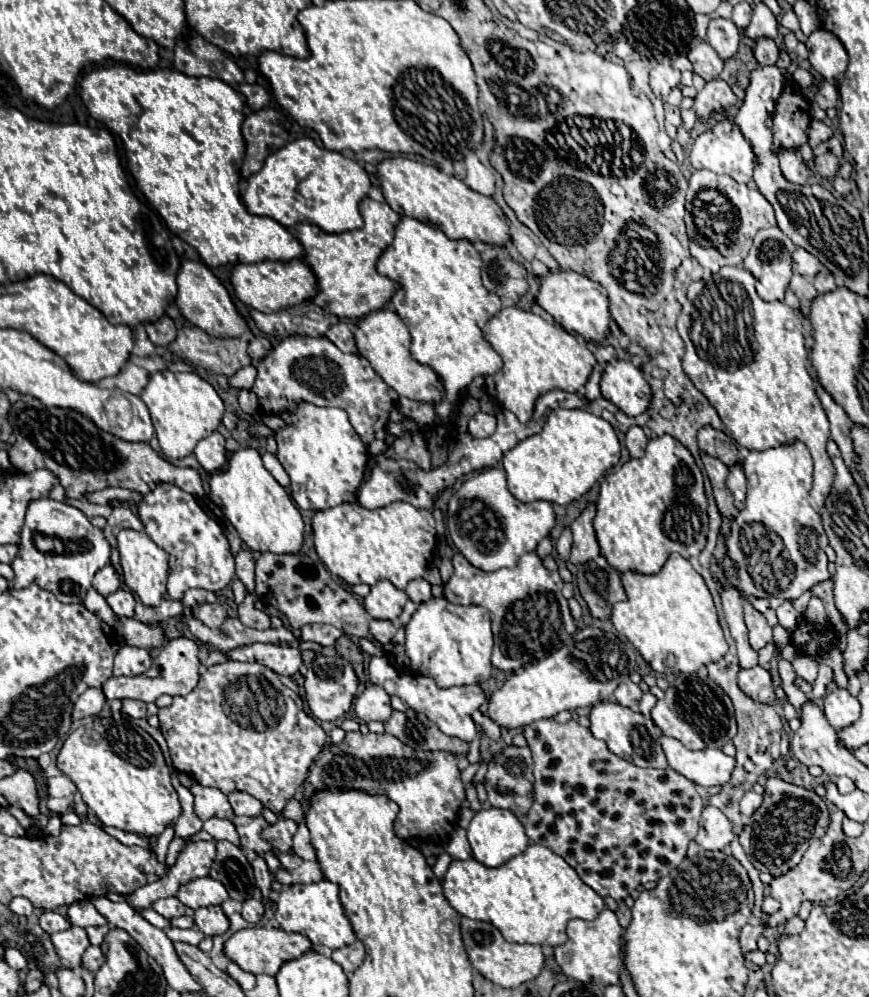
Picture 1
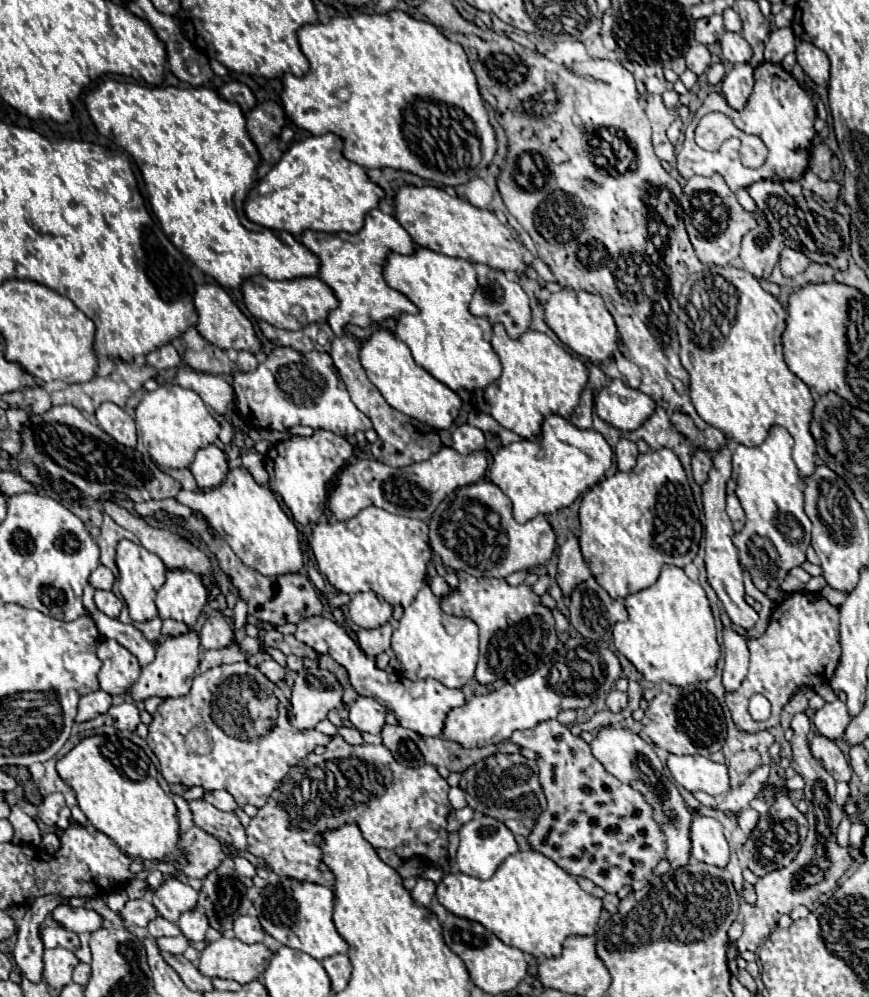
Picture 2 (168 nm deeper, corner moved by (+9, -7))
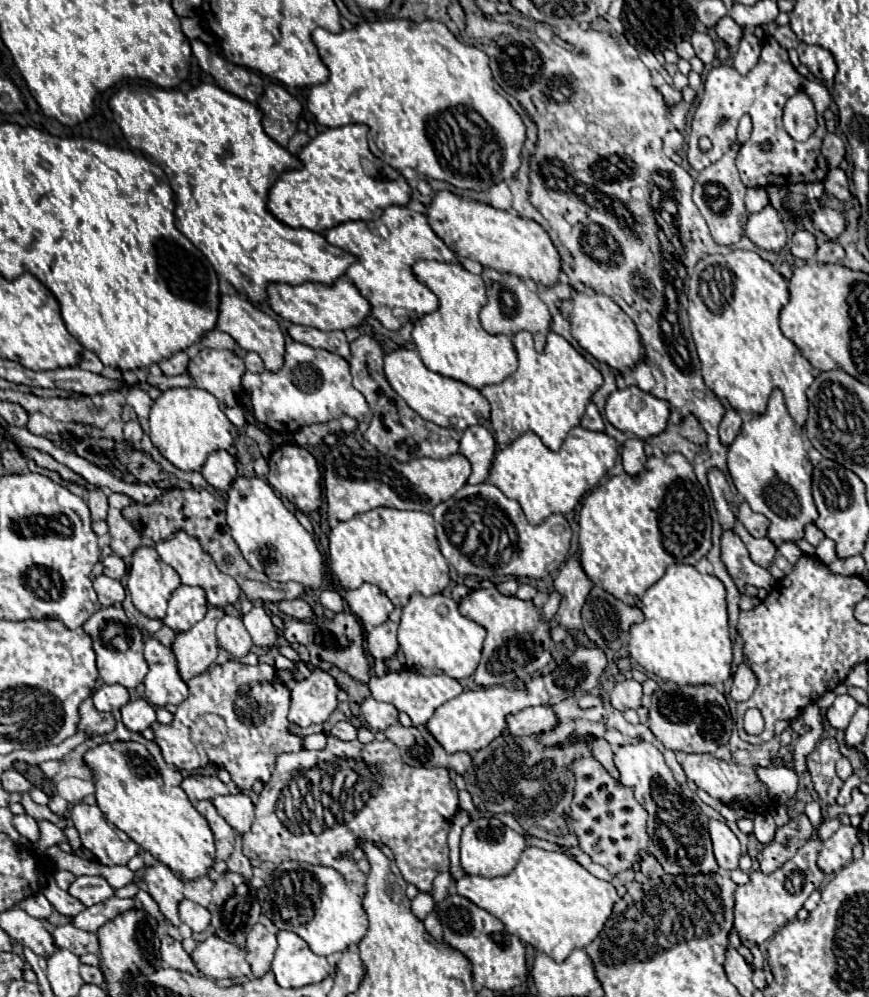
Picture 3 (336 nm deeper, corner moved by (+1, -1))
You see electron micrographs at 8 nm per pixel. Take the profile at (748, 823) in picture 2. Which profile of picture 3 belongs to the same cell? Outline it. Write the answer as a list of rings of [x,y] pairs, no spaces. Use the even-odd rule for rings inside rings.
[[[757,813],[755,815],[753,835],[759,839],[761,845],[769,845],[769,841],[773,841],[773,837],[775,837],[775,831],[777,831],[777,825],[769,813]]]

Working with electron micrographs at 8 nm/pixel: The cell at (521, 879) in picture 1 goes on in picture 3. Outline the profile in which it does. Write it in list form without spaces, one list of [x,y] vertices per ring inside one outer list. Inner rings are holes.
[[[527,847],[513,873],[509,873],[507,877],[487,879],[479,875],[463,875],[455,883],[455,889],[459,895],[473,901],[477,907],[501,919],[511,935],[519,937],[523,943],[533,945],[537,951],[549,955],[557,963],[565,961],[573,949],[585,949],[601,933],[605,921],[611,917],[615,901],[619,899],[613,883],[593,877],[585,867],[581,867],[577,861],[563,853],[551,853],[537,847]]]

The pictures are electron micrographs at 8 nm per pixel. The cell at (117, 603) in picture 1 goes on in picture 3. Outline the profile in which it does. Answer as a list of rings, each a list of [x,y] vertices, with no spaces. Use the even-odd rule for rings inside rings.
[[[99,575],[93,579],[93,587],[99,595],[99,601],[103,607],[107,605],[115,605],[121,603],[125,599],[125,589],[121,587],[121,583],[117,579],[111,579],[107,575]]]

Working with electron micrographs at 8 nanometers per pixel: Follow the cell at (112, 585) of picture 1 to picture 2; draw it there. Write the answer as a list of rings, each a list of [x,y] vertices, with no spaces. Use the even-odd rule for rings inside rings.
[[[99,565],[99,567],[91,573],[91,577],[89,577],[89,583],[91,583],[95,589],[111,589],[111,587],[113,587],[113,581],[115,581],[115,577],[113,577],[113,573],[111,573],[105,565]]]

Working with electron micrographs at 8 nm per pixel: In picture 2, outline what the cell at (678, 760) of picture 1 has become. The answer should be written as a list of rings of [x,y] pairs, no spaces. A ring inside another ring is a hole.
[[[669,755],[665,765],[671,777],[691,793],[705,791],[709,795],[721,795],[729,791],[729,775],[725,763],[715,763],[703,755]]]

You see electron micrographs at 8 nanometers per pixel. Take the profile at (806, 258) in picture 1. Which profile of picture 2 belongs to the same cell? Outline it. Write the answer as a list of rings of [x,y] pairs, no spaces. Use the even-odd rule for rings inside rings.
[[[785,247],[783,253],[781,253],[779,267],[781,267],[781,273],[783,273],[785,277],[797,277],[797,275],[801,275],[801,273],[809,267],[809,263],[811,263],[811,261],[809,261],[803,253]]]

